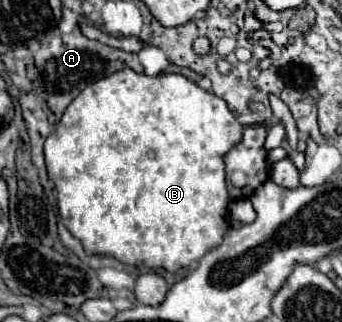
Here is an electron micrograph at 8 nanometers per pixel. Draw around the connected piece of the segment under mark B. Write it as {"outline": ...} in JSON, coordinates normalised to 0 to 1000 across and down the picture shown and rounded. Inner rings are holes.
{"outline":[[[365,211],[348,217],[313,242],[295,242],[272,261],[260,261],[190,342],[184,366],[167,379],[161,410],[143,416],[132,435],[132,509],[137,540],[161,571],[167,590],[167,640],[173,671],[190,696],[190,708],[243,758],[254,789],[284,795],[330,795],[336,807],[371,820],[371,826],[424,826],[436,839],[488,839],[512,851],[523,832],[547,832],[553,820],[576,814],[605,789],[611,776],[629,776],[652,727],[670,714],[670,596],[658,571],[658,503],[652,484],[705,441],[711,391],[693,379],[693,366],[675,354],[652,304],[635,304],[623,286],[605,286],[582,273],[570,255],[547,248],[529,230],[465,230],[465,236],[430,236],[430,230],[395,230],[389,217]]]}

